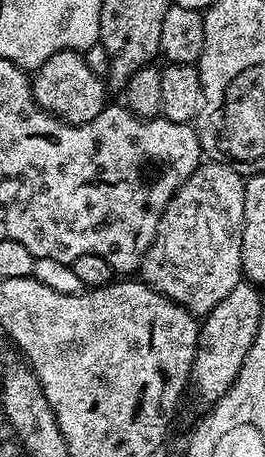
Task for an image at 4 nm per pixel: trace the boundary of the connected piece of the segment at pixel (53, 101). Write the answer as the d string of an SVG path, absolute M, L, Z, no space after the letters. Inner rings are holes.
M76 50L55 52L36 70L31 81L34 102L48 114L63 122L70 122L72 126L95 120L95 116L99 116L99 112L107 105L107 86L102 75L91 72L84 53Z

